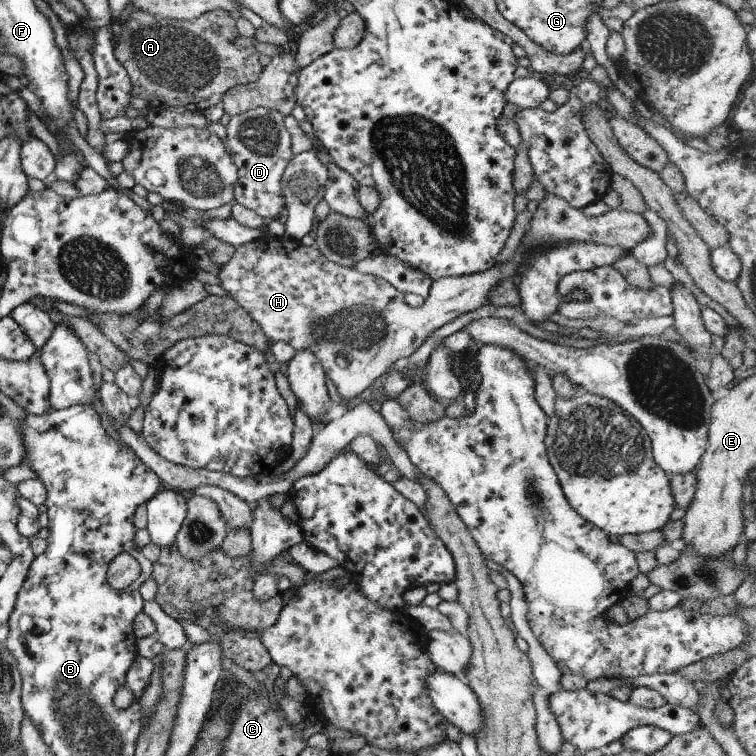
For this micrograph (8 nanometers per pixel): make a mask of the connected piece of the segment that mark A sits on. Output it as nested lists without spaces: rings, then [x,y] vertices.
[[[215,9],[212,11],[207,11],[201,16],[194,18],[192,21],[177,21],[175,19],[163,19],[160,16],[153,16],[144,13],[143,11],[132,11],[128,16],[128,19],[124,23],[119,23],[121,25],[120,34],[115,37],[115,44],[113,44],[114,57],[118,60],[118,63],[124,68],[127,76],[130,78],[132,84],[132,96],[137,98],[142,98],[147,102],[147,110],[152,110],[155,112],[184,112],[185,110],[190,111],[203,111],[206,108],[214,107],[219,104],[222,99],[223,94],[227,92],[231,87],[237,85],[244,85],[247,83],[255,82],[262,72],[262,67],[259,65],[258,50],[255,49],[253,39],[241,36],[238,30],[235,28],[235,21],[227,11],[221,9]]]

